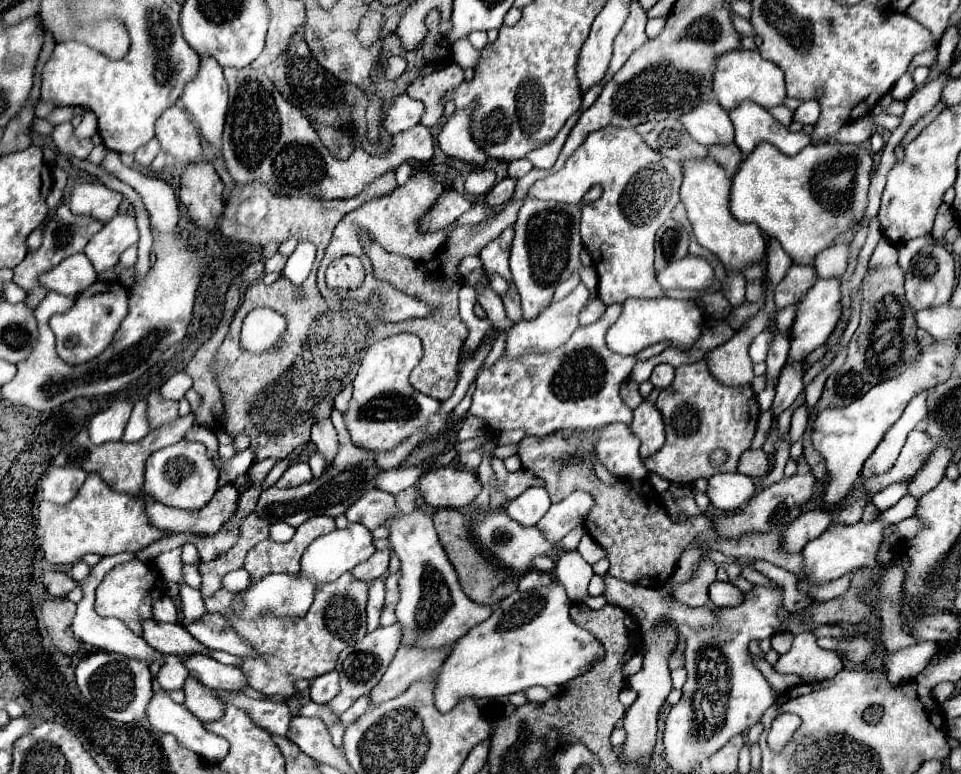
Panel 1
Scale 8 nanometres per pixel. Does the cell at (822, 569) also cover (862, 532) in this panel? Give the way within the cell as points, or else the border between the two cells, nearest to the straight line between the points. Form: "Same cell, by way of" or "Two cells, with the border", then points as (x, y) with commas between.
Same cell, by way of (846, 556)

